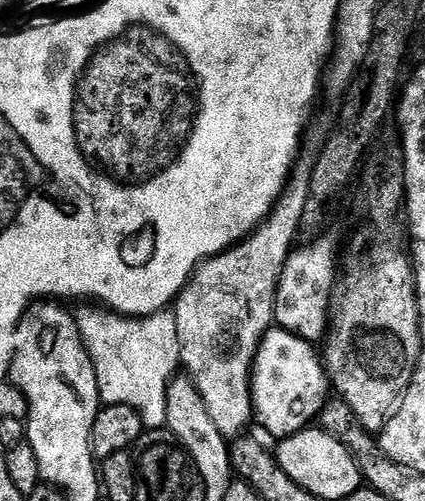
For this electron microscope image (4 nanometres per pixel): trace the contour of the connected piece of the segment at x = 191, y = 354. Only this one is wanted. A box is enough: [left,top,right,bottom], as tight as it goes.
[172,166,310,437]

